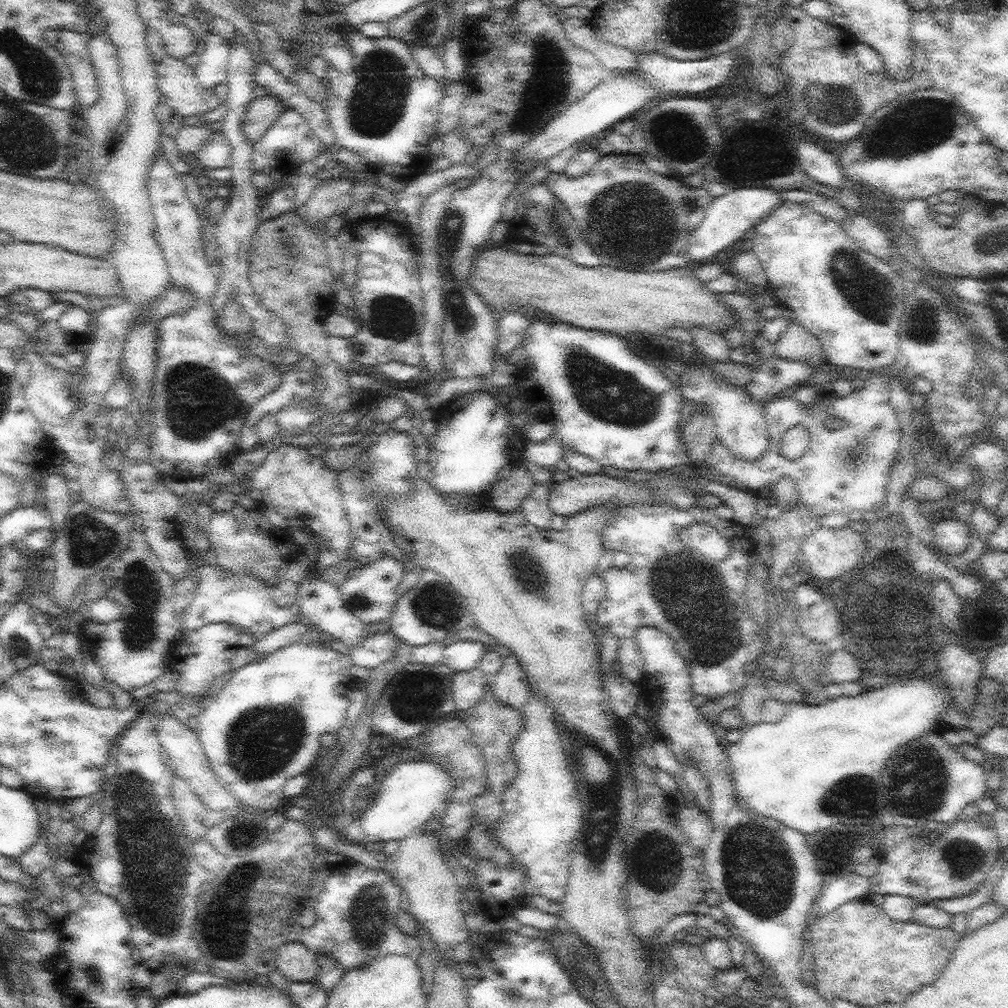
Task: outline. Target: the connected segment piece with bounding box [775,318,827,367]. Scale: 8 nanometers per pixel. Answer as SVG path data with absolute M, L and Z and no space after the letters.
M794 318L775 344L775 356L792 362L806 363L812 367L827 366L827 356L819 340Z

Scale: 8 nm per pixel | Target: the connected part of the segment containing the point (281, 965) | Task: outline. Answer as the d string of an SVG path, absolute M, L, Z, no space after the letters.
M300 939L287 942L277 950L277 970L285 976L287 983L313 981L320 970L317 955Z

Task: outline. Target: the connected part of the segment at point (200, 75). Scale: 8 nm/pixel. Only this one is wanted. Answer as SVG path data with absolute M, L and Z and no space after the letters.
M208 33L205 49L195 66L195 76L204 88L224 87L231 53L231 44L218 33Z

